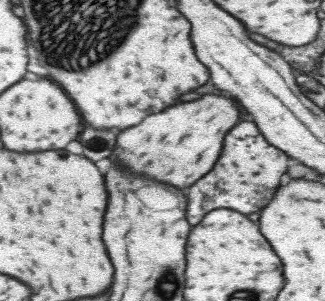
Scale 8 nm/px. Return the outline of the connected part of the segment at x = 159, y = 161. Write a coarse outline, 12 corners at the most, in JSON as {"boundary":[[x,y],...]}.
{"boundary":[[203,94],[117,134],[113,156],[179,190],[207,174],[239,120]]}

